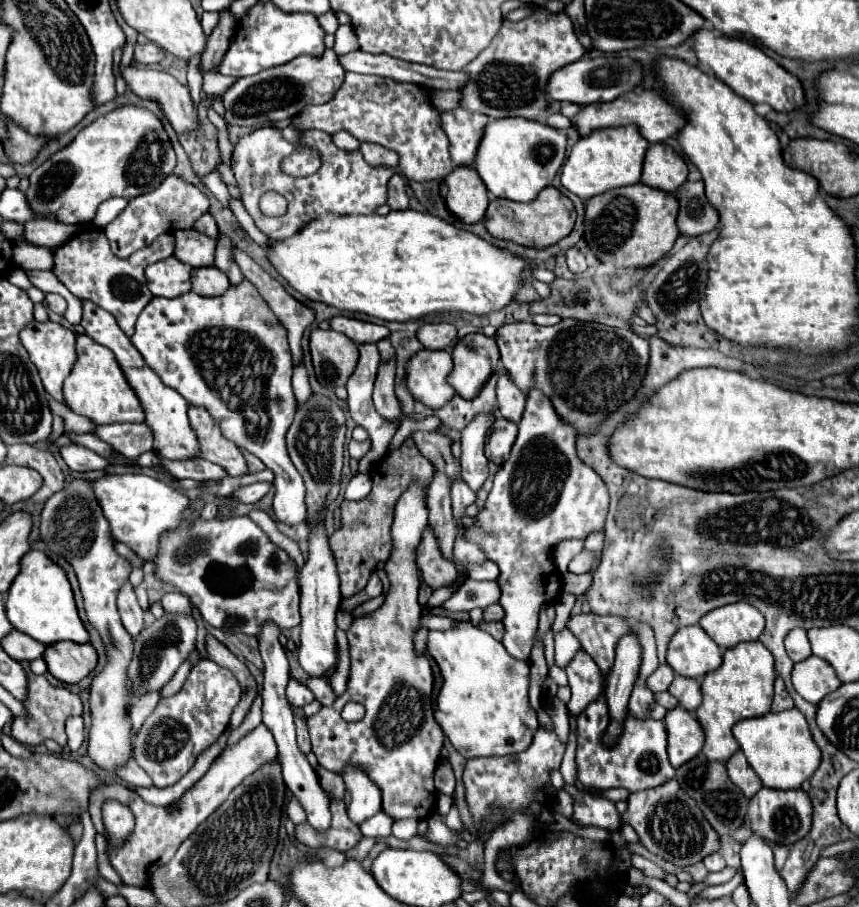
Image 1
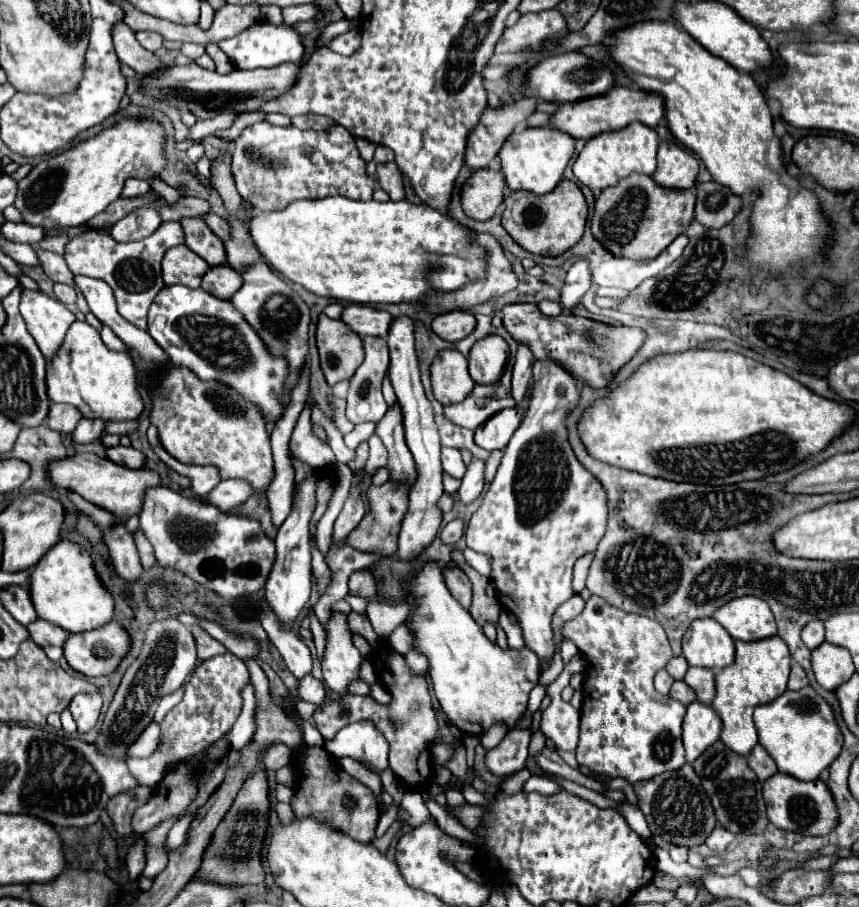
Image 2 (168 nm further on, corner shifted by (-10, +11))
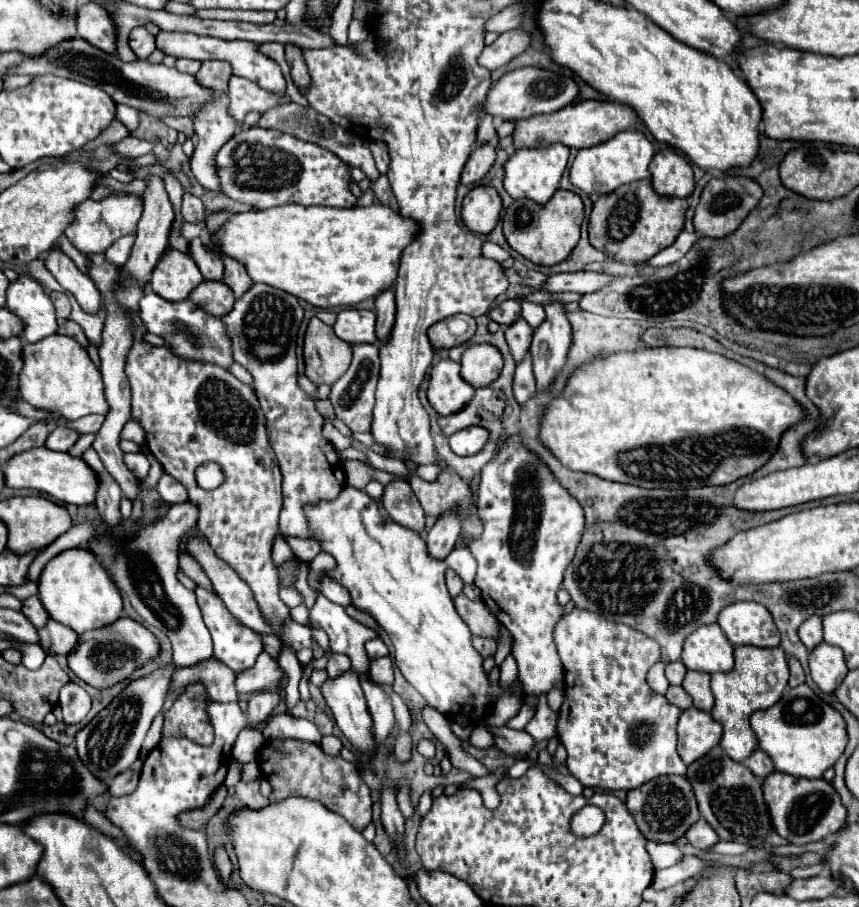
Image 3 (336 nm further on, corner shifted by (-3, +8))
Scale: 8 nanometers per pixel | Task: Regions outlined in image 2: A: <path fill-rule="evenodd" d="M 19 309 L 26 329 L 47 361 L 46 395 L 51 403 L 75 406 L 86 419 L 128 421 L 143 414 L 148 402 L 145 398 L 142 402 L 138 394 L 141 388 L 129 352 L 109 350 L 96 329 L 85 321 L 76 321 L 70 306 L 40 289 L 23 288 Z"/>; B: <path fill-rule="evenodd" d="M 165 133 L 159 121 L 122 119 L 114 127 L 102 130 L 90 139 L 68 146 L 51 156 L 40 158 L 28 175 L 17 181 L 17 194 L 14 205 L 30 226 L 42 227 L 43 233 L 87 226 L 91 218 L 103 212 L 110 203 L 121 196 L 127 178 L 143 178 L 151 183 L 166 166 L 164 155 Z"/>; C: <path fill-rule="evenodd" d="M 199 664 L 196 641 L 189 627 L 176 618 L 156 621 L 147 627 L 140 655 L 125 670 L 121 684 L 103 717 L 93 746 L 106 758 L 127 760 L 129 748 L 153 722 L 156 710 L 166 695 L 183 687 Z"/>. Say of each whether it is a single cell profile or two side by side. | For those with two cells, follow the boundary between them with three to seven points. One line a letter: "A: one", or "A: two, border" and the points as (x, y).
A: two, border (75, 321), (67, 329), (56, 352), (47, 361)
B: one
C: one

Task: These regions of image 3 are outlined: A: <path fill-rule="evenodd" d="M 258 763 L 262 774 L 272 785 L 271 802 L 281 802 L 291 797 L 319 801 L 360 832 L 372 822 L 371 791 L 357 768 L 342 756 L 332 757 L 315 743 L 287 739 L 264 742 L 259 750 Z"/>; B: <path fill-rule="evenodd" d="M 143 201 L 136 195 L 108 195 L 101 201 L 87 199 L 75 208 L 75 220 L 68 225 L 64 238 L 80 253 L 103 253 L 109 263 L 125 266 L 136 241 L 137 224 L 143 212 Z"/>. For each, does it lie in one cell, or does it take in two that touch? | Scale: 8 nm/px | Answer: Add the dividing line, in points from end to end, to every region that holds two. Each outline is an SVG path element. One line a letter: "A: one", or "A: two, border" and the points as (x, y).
A: one
B: two, border (134, 235), (129, 233), (119, 236), (104, 251), (105, 253)

